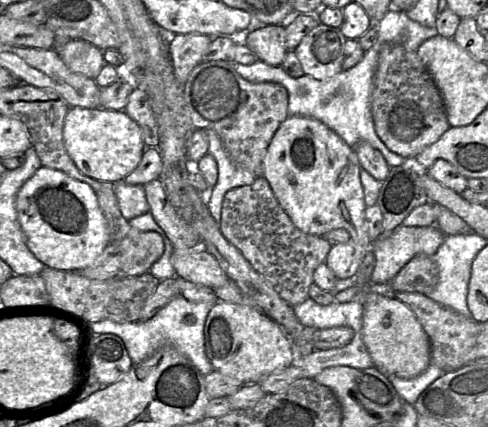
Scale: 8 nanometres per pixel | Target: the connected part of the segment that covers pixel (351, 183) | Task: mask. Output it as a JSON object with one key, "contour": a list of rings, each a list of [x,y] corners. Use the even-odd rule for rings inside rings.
{"contour":[[[288,116],[286,118],[274,134],[263,159],[263,177],[269,182],[280,206],[299,230],[315,236],[323,236],[333,229],[347,230],[361,257],[361,263],[356,272],[359,286],[370,283],[375,265],[365,220],[366,205],[360,180],[361,169],[354,149],[337,133],[322,122],[303,116]]]}

